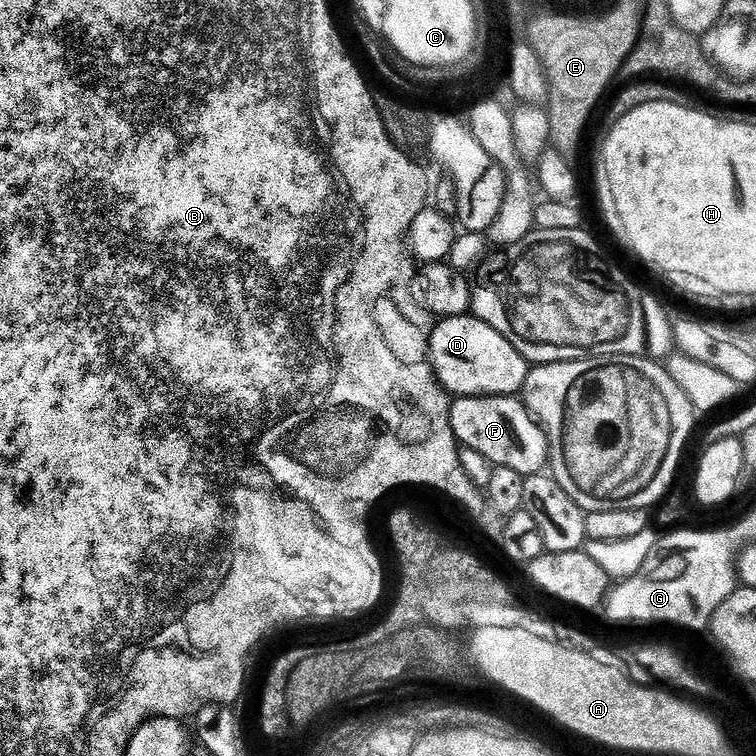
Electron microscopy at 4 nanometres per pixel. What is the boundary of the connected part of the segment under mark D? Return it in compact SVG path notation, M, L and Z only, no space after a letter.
M474 314L460 316L449 316L441 319L439 323L431 329L432 341L427 341L427 355L430 357L433 372L436 379L440 381L445 392L453 397L461 396L515 396L521 391L530 371L527 360L514 350L514 346L494 326L482 322Z

